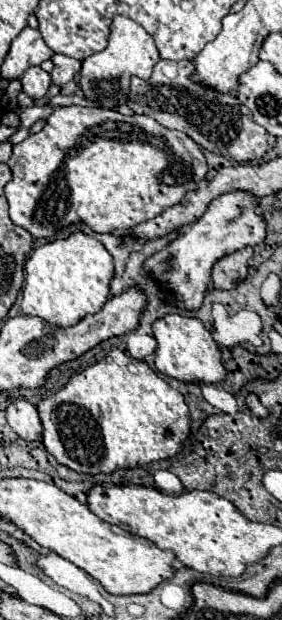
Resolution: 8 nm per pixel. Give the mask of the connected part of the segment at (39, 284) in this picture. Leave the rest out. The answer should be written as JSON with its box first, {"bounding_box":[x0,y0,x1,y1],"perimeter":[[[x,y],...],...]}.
{"bounding_box":[21,232,113,326],"perimeter":[[[83,232],[39,246],[25,264],[21,314],[37,316],[53,326],[73,326],[89,314],[97,314],[109,296],[113,258],[101,242]]]}

